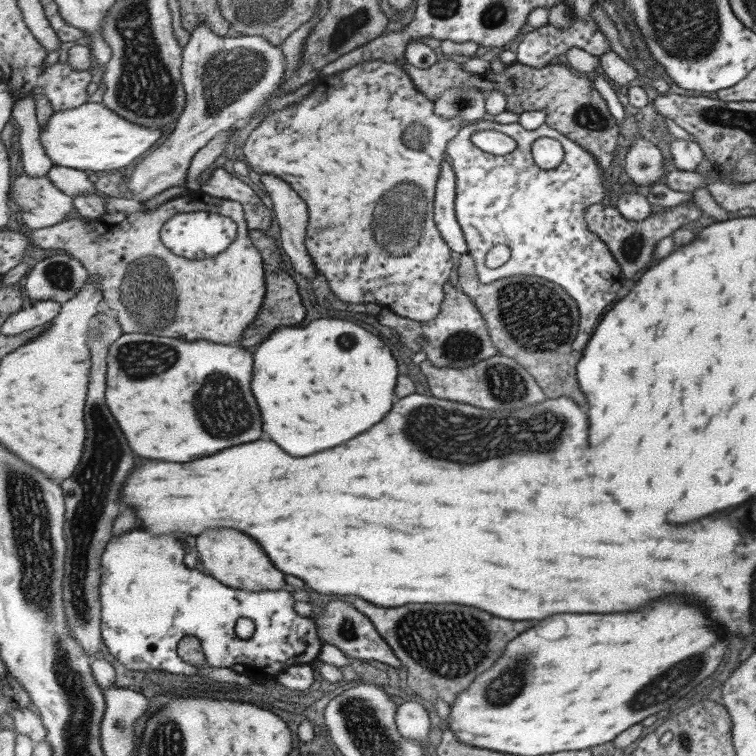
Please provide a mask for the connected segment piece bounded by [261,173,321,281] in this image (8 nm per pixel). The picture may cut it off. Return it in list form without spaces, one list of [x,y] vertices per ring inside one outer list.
[[[265,173],[261,176],[261,181],[264,183],[265,188],[269,192],[272,199],[272,206],[275,210],[276,220],[280,227],[280,239],[285,247],[286,254],[292,262],[296,272],[305,276],[309,281],[315,274],[321,274],[313,261],[313,257],[309,254],[306,242],[307,225],[309,224],[309,211],[308,204],[305,204],[301,198],[298,197],[297,192],[287,184],[288,182],[282,181],[282,178],[275,176],[271,173]]]

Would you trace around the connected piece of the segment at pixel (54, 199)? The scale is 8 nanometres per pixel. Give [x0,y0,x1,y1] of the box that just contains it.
[10,171,76,229]

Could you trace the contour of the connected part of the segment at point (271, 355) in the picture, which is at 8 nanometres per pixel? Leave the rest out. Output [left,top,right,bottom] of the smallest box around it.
[253,318,399,456]

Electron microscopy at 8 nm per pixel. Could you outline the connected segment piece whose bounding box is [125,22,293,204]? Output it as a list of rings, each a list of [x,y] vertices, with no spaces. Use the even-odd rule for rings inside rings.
[[[200,22],[195,32],[184,47],[183,79],[185,90],[188,93],[188,103],[181,113],[172,134],[161,146],[145,156],[137,163],[129,181],[125,185],[133,196],[145,204],[155,196],[159,196],[174,187],[185,187],[188,183],[188,172],[193,163],[193,158],[204,146],[207,146],[217,134],[238,126],[249,123],[255,118],[264,120],[273,112],[289,108],[293,102],[289,98],[279,98],[277,89],[282,86],[285,76],[285,53],[282,47],[271,44],[264,36],[249,36],[241,34],[239,37],[219,36],[212,31],[206,22]]]

